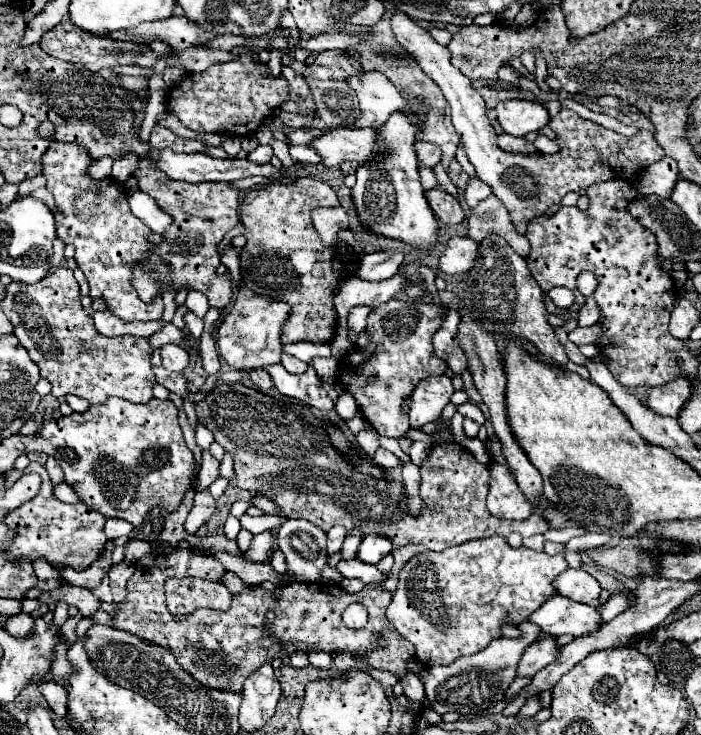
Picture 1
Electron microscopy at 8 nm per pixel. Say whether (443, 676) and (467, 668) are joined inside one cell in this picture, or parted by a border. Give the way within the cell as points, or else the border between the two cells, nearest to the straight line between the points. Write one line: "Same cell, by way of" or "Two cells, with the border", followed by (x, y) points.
Same cell, by way of (445, 674)

